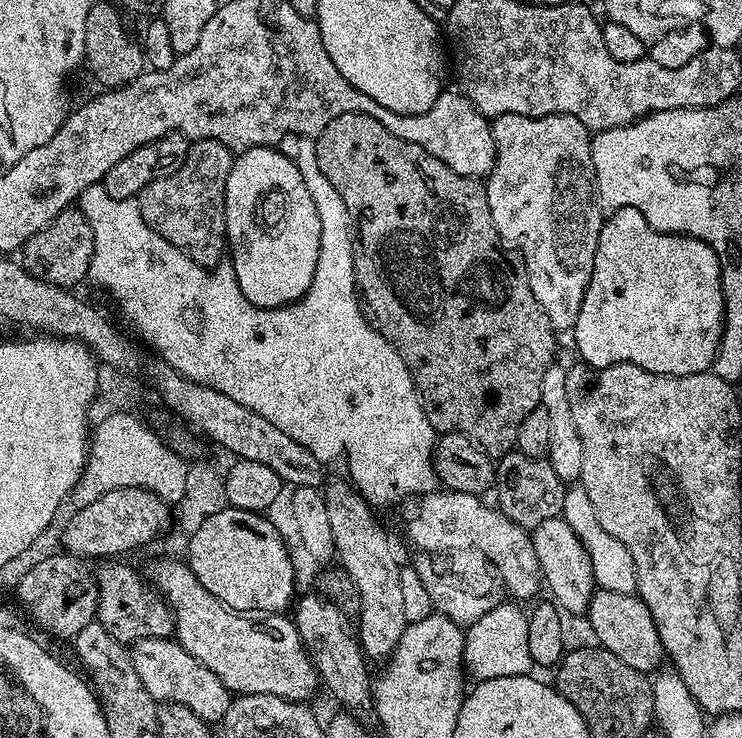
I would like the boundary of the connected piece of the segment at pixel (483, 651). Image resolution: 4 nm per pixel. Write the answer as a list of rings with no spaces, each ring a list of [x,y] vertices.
[[[493,603],[492,609],[482,614],[482,618],[467,625],[464,634],[464,670],[473,681],[527,676],[533,671],[528,612],[520,609],[523,607],[519,603],[507,603]]]

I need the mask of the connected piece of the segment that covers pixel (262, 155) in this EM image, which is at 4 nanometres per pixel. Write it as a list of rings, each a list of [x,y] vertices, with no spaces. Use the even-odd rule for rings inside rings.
[[[269,146],[267,148],[248,148],[244,152],[239,153],[232,161],[232,169],[230,170],[230,178],[226,178],[226,202],[224,203],[224,234],[226,237],[226,248],[230,253],[232,252],[232,257],[230,257],[230,263],[232,269],[234,270],[234,274],[236,275],[236,281],[238,282],[238,286],[242,290],[242,294],[246,297],[250,303],[254,306],[258,306],[259,308],[281,308],[283,304],[293,304],[295,300],[301,300],[301,298],[306,294],[306,290],[310,290],[310,282],[314,278],[314,270],[318,266],[318,254],[320,253],[320,239],[322,238],[322,230],[325,225],[322,223],[322,216],[320,220],[320,212],[316,209],[316,200],[312,197],[312,192],[308,189],[308,184],[304,181],[304,176],[300,173],[300,168],[295,164],[294,161],[291,160],[288,156],[283,156],[280,153],[281,149],[276,146]]]

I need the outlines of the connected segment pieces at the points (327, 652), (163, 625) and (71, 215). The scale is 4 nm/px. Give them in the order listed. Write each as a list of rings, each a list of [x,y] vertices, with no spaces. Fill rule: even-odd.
[[[315,594],[302,596],[295,601],[294,619],[303,647],[316,665],[323,687],[325,684],[336,695],[337,702],[344,707],[341,709],[360,714],[374,700],[374,682],[368,678],[370,664],[360,648],[360,641],[353,633],[352,636],[348,633],[348,628],[344,625],[347,624],[345,616],[331,602]]]
[[[104,562],[100,569],[95,569],[98,586],[96,620],[117,642],[125,646],[131,646],[142,638],[171,637],[174,632],[172,609],[164,601],[164,597],[130,565],[116,563],[120,562]]]
[[[78,210],[59,212],[38,234],[34,234],[22,249],[23,263],[33,276],[39,276],[59,288],[75,289],[89,275],[94,250],[94,234],[90,222]]]

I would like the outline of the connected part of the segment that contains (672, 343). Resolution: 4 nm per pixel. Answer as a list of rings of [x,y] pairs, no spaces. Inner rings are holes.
[[[622,206],[605,219],[602,230],[598,234],[598,250],[594,254],[594,270],[590,274],[590,282],[586,286],[586,294],[582,298],[582,306],[578,310],[576,323],[570,329],[570,335],[576,339],[576,348],[585,365],[590,368],[605,368],[615,364],[633,364],[642,366],[642,370],[650,370],[654,374],[667,376],[689,376],[709,371],[716,363],[716,353],[720,351],[720,338],[717,329],[708,328],[708,316],[717,315],[722,304],[720,286],[720,260],[710,250],[706,250],[704,241],[691,234],[659,232],[646,222],[646,218],[634,206]]]

